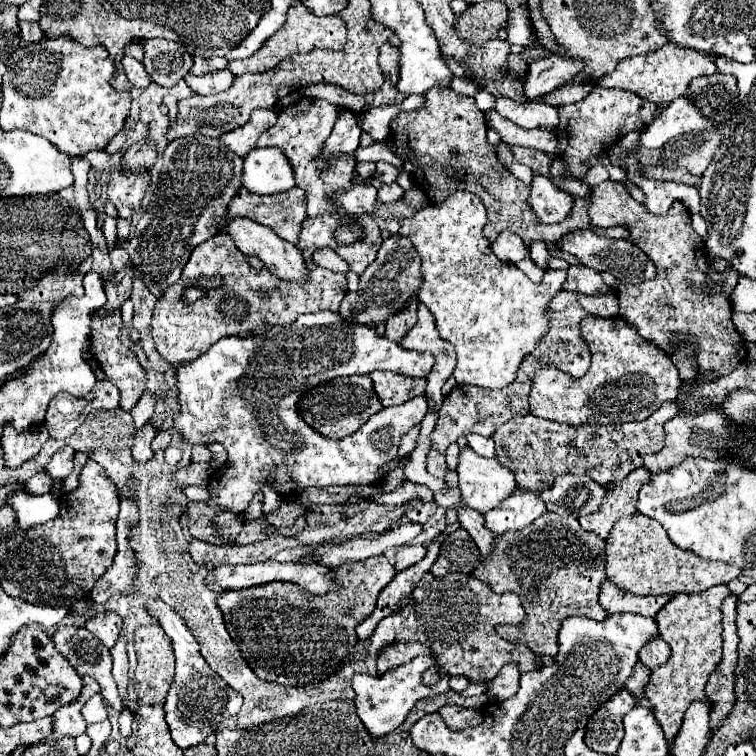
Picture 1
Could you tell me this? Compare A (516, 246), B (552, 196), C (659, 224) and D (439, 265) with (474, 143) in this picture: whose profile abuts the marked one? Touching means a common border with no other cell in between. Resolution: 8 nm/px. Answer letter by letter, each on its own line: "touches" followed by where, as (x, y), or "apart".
A: touches (514, 234)
B: touches (537, 217)
C: touches (588, 209)
D: touches (486, 222)

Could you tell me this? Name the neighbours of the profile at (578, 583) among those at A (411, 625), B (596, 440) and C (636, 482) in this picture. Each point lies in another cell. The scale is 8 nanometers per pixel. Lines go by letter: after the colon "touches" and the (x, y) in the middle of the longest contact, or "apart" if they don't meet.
A: touches (507, 623)
B: apart
C: touches (589, 530)

